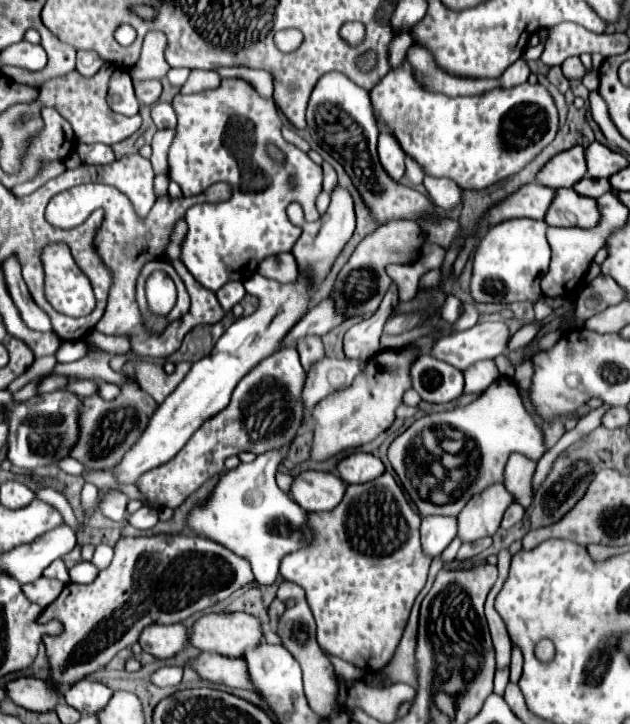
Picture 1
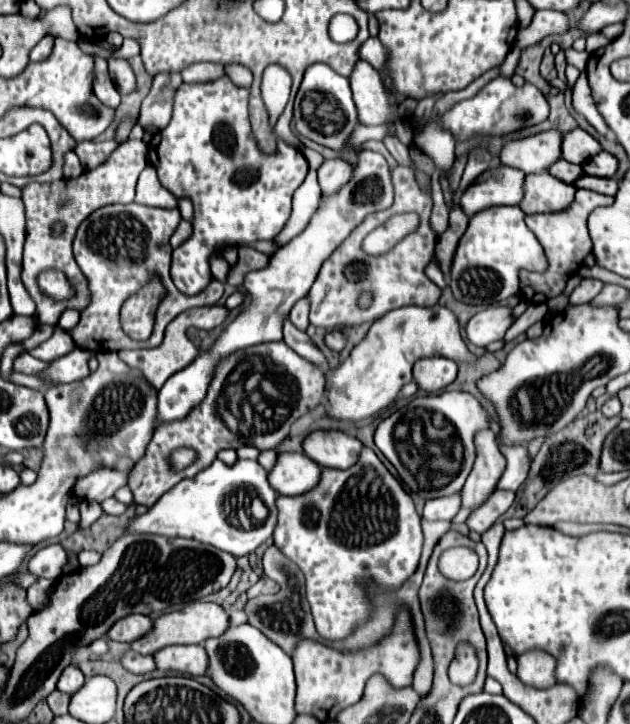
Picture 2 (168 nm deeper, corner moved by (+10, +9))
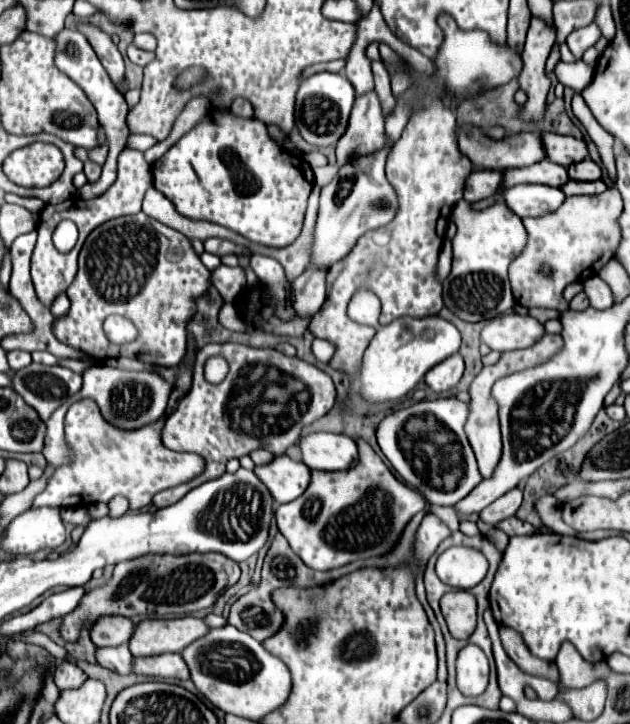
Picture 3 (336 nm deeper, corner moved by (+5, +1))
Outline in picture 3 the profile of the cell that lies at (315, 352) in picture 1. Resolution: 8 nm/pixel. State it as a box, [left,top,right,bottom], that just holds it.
[291,267,325,319]

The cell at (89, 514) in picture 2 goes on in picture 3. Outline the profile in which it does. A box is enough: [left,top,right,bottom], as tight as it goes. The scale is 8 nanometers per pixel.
[61,507,93,529]

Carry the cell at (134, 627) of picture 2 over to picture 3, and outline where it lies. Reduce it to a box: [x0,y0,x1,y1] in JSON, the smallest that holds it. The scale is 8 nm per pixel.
[91,617,135,647]

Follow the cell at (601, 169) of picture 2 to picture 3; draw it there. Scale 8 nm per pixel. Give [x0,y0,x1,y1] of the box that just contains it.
[569,159,603,181]

